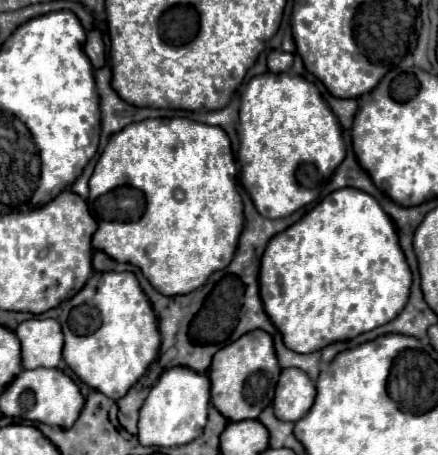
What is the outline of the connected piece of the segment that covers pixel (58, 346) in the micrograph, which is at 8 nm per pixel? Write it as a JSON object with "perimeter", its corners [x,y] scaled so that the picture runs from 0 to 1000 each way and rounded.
{"perimeter":[[[68,699],[41,712],[55,809],[128,809],[142,791],[146,738],[123,699]]]}

